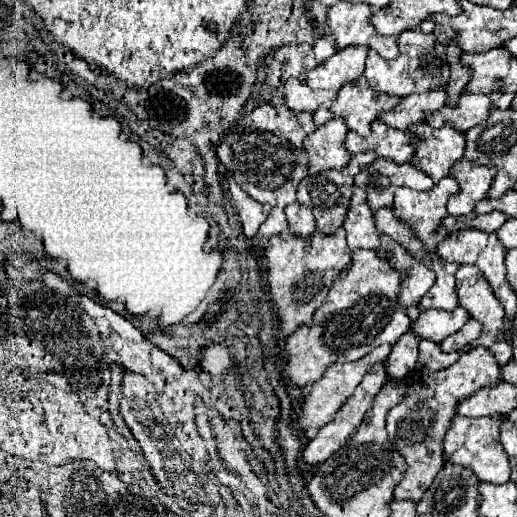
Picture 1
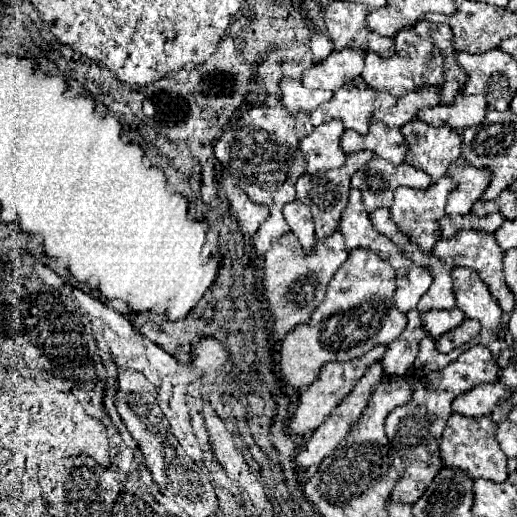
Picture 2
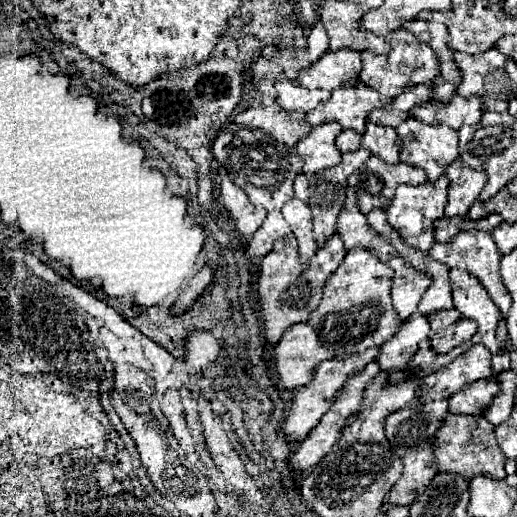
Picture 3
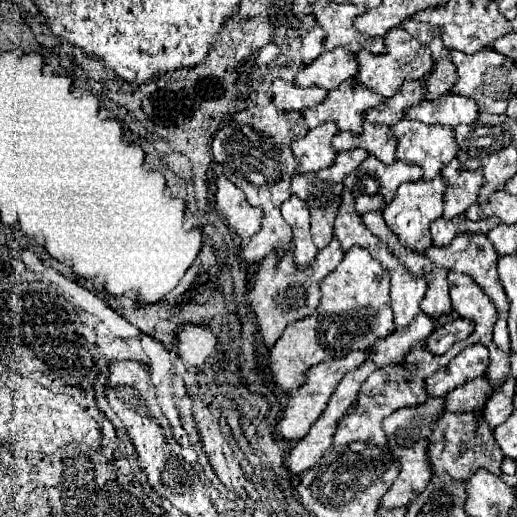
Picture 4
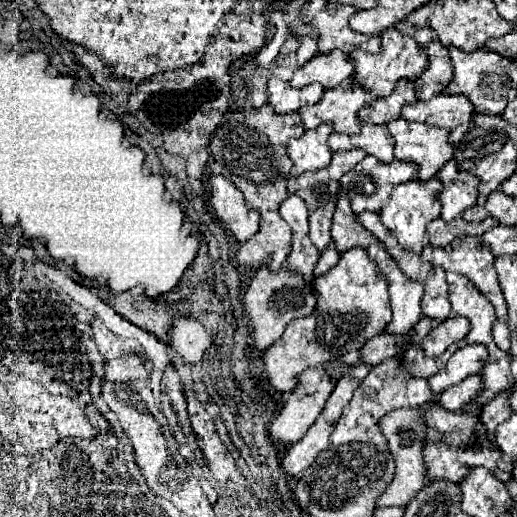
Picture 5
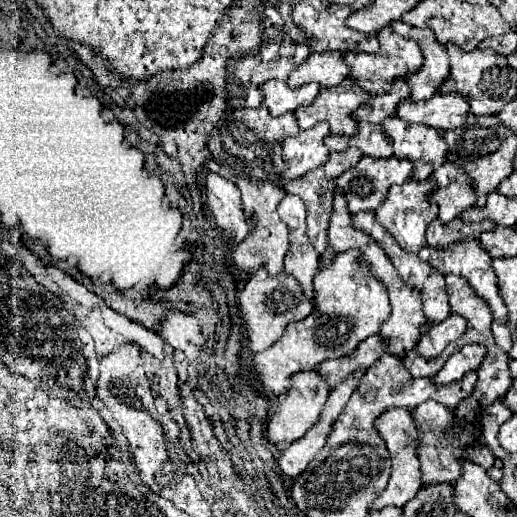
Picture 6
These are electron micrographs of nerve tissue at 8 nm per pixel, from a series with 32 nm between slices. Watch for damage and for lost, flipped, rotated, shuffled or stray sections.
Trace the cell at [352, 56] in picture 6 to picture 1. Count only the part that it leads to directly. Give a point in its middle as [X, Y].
[422, 65]

